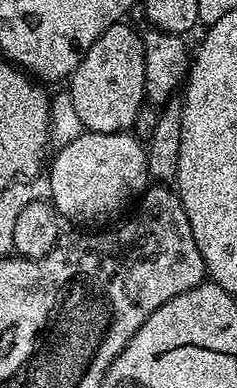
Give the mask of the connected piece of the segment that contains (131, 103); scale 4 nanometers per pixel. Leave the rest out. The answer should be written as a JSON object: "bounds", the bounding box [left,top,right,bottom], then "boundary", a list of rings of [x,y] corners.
{"bounds":[69,21,145,133],"boundary":[[[116,21],[112,27],[105,29],[97,41],[85,53],[85,57],[77,65],[77,69],[69,77],[69,94],[73,101],[73,109],[77,109],[77,117],[81,117],[81,125],[89,131],[97,133],[130,132],[137,120],[137,113],[145,104],[145,53],[143,52],[143,36],[135,32],[127,21]]]}

